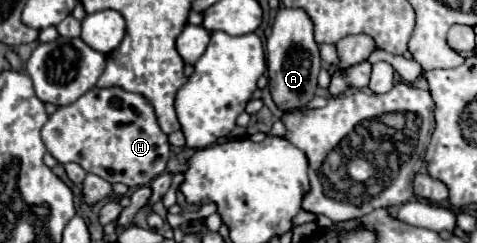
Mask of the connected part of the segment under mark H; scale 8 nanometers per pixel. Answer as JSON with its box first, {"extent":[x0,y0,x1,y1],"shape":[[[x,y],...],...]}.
{"extent":[41,87,171,189],"shape":[[[95,87],[75,103],[57,107],[41,129],[41,139],[59,163],[77,163],[87,173],[95,173],[109,183],[125,183],[131,189],[145,187],[159,177],[167,167],[171,151],[149,101],[119,87]]]}

